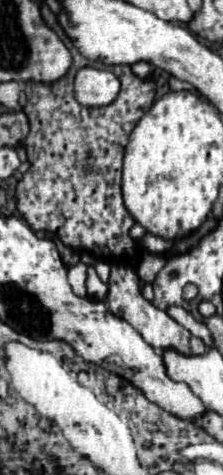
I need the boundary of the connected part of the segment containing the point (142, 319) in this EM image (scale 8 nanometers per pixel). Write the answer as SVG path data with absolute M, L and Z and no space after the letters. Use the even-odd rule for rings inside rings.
M113 265L111 267L111 277L109 277L109 293L107 293L107 305L111 309L111 313L115 313L117 317L129 321L139 333L141 337L151 345L155 347L157 351L163 351L163 349L177 349L179 353L187 353L187 355L201 355L205 351L205 345L201 339L197 337L191 337L189 331L179 325L175 319L171 319L165 311L157 309L155 305L151 305L151 301L147 301L141 291L139 291L139 277L135 273L135 267L131 265Z

